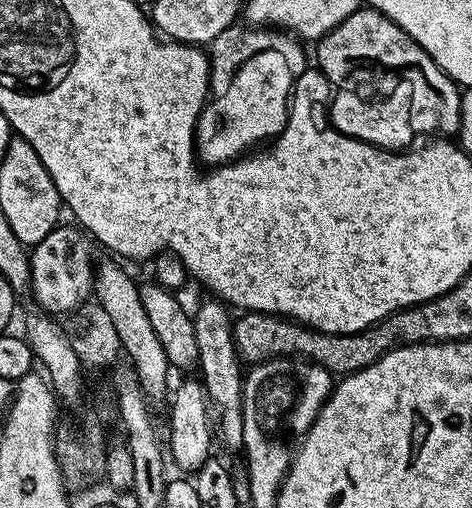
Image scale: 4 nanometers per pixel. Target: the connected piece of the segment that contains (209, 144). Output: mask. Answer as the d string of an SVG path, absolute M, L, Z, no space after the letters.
M277 51L257 53L240 65L233 83L225 93L206 104L197 120L195 155L207 167L236 160L263 139L275 139L285 129L295 77L286 58Z

